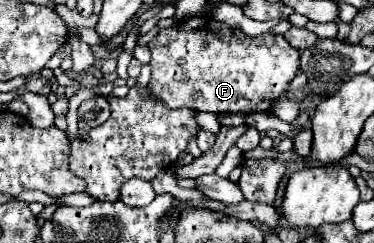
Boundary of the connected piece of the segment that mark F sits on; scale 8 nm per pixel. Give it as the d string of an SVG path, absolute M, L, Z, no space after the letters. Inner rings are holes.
M192 17L170 29L160 29L160 33L148 43L148 47L152 51L150 91L170 109L192 107L198 111L238 115L266 111L288 89L300 67L300 51L290 47L282 35L268 31L258 37L248 37L238 29L228 29L228 25L212 21L210 17Z

